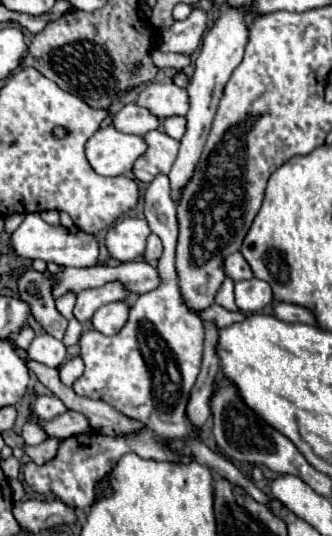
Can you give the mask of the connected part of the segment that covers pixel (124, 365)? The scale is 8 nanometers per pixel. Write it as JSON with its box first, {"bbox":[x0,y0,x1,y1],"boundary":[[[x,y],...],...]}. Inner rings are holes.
{"bbox":[24,175,204,509],"boundary":[[[158,175],[146,195],[144,195],[144,215],[146,221],[152,229],[152,233],[156,233],[162,243],[164,243],[164,253],[158,261],[158,271],[162,277],[162,285],[150,293],[144,293],[142,297],[136,299],[136,303],[130,309],[130,317],[128,323],[114,335],[114,337],[106,337],[94,329],[84,331],[80,337],[80,357],[86,365],[82,377],[74,383],[74,391],[80,397],[88,397],[88,399],[100,399],[104,403],[108,403],[110,407],[114,407],[116,411],[120,411],[122,415],[140,421],[144,427],[136,433],[128,433],[128,435],[104,435],[96,429],[88,431],[88,433],[78,433],[72,435],[68,439],[64,439],[58,447],[58,453],[54,455],[54,459],[46,461],[44,465],[36,465],[34,461],[24,465],[24,481],[26,485],[36,491],[36,493],[54,493],[58,499],[62,499],[66,505],[76,507],[76,509],[90,509],[90,505],[94,505],[94,497],[96,497],[96,487],[98,485],[106,485],[102,491],[102,497],[108,497],[112,493],[112,487],[108,485],[110,473],[114,471],[114,467],[118,465],[118,461],[126,455],[126,453],[136,453],[142,459],[154,459],[154,461],[168,461],[168,463],[192,463],[194,457],[192,455],[178,455],[176,449],[170,445],[170,441],[180,439],[184,443],[194,441],[202,435],[202,431],[188,419],[186,415],[186,407],[190,401],[190,391],[198,379],[200,373],[200,365],[202,365],[202,345],[204,345],[204,323],[202,319],[186,305],[186,301],[182,299],[180,287],[178,287],[178,277],[176,277],[176,269],[174,269],[174,251],[176,251],[176,237],[178,237],[178,221],[176,221],[176,213],[174,213],[174,201],[172,201],[172,193],[170,193],[170,183],[166,175]]]}

